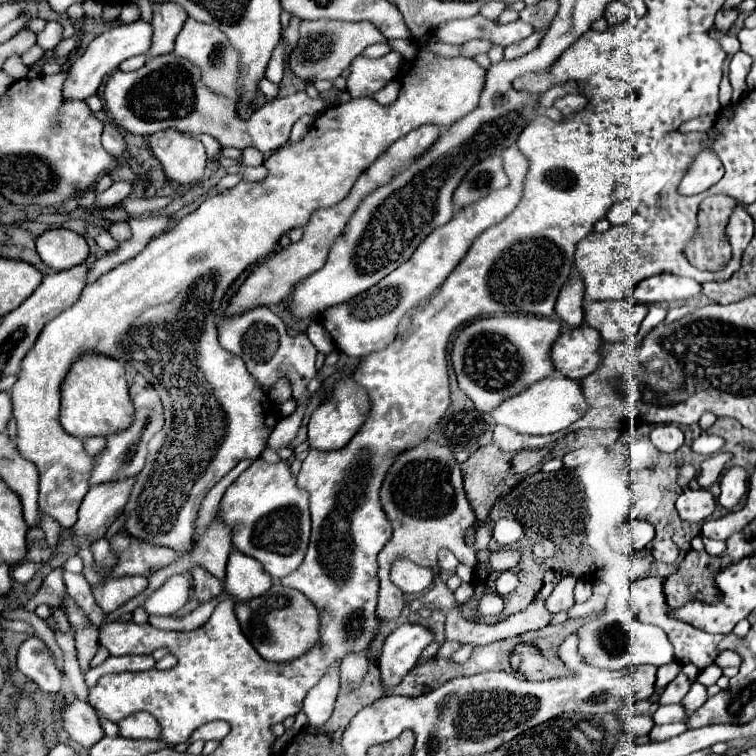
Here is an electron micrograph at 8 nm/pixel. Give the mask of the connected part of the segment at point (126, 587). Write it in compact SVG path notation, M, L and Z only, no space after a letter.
M141 577L129 579L131 578L109 579L105 584L93 588L93 596L105 612L117 610L119 606L123 606L125 602L129 602L133 596L141 594L147 588L147 580L141 580Z

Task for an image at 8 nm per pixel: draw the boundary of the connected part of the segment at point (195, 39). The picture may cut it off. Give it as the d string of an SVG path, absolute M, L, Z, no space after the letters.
M187 18L183 30L179 32L177 36L177 42L175 42L175 50L173 50L177 56L181 58L187 58L191 64L195 64L199 68L199 74L201 74L201 82L211 88L213 92L219 92L221 96L237 102L237 78L239 78L239 54L237 50L231 46L229 38L219 30L219 28L213 28L209 24L201 24L193 18Z

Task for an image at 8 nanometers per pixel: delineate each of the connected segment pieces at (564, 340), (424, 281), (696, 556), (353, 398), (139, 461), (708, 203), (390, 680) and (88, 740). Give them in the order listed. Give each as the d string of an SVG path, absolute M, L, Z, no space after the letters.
M583 324L583 328L563 332L557 338L551 350L551 358L563 376L583 380L601 364L601 346L601 334L595 328Z
M503 188L501 192L493 192L481 198L477 204L463 208L451 218L449 224L433 230L417 246L411 260L407 260L397 270L393 270L389 276L385 276L379 284L375 284L367 292L343 304L323 310L321 320L323 320L323 326L329 330L335 346L351 358L363 358L371 352L387 348L395 340L395 330L403 314L415 308L417 302L427 298L439 284L443 284L445 278L455 270L455 266L467 254L473 240L481 232L485 232L489 226L501 222L517 206L521 196L523 196L523 188Z
M691 550L681 562L681 568L665 582L669 606L679 608L689 600L703 600L707 604L717 602L719 588L715 586L715 576L723 566L727 566L725 558L713 558L707 552Z
M351 376L341 378L333 386L333 394L311 414L309 420L309 446L317 450L337 450L345 446L353 434L361 428L371 408L371 398Z
M137 374L133 378L133 384L129 388L131 392L131 400L135 404L135 422L119 434L107 436L107 448L103 454L99 454L95 458L95 468L91 472L91 486L93 484L101 484L101 482L113 482L113 480L121 480L125 476L135 476L143 470L145 458L147 458L147 444L149 440L163 428L165 424L165 416L163 416L163 404L159 400L159 394L155 392L155 388L141 376Z
M723 195L708 197L701 203L697 216L701 236L685 250L689 262L699 270L717 272L731 260L731 246L723 238L723 226L727 224L735 204L733 198Z
M401 624L385 640L379 656L381 678L385 686L395 686L409 668L419 660L421 652L433 642L433 632L421 624Z
M71 700L63 704L63 730L71 740L79 742L85 748L91 748L97 740L103 738L103 728L95 710L81 700Z

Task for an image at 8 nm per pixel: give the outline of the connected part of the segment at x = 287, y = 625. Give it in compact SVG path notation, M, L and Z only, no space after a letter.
M273 584L273 588L259 598L253 598L245 604L235 604L235 614L243 628L243 634L255 646L255 650L271 662L291 662L311 648L315 648L321 640L319 634L319 610L311 600L307 600L299 590L285 588L281 584Z

